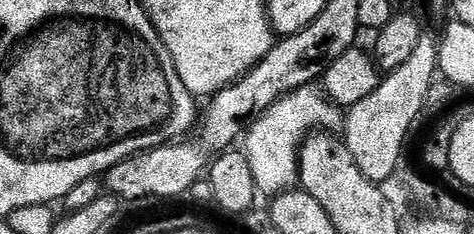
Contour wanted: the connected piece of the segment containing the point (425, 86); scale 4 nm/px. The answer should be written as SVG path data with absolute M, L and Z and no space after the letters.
M422 37L411 57L407 57L407 61L403 61L403 65L394 71L388 72L378 82L371 97L363 97L363 101L344 112L343 142L351 157L355 157L355 165L359 165L359 173L363 173L363 177L385 185L396 173L401 163L401 150L405 147L405 134L413 122L421 119L423 101L427 101L427 93L437 74L437 43Z

